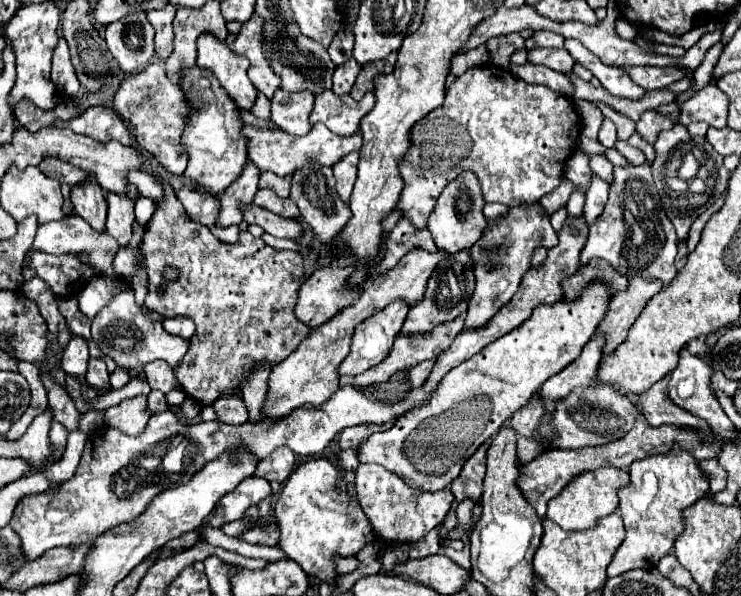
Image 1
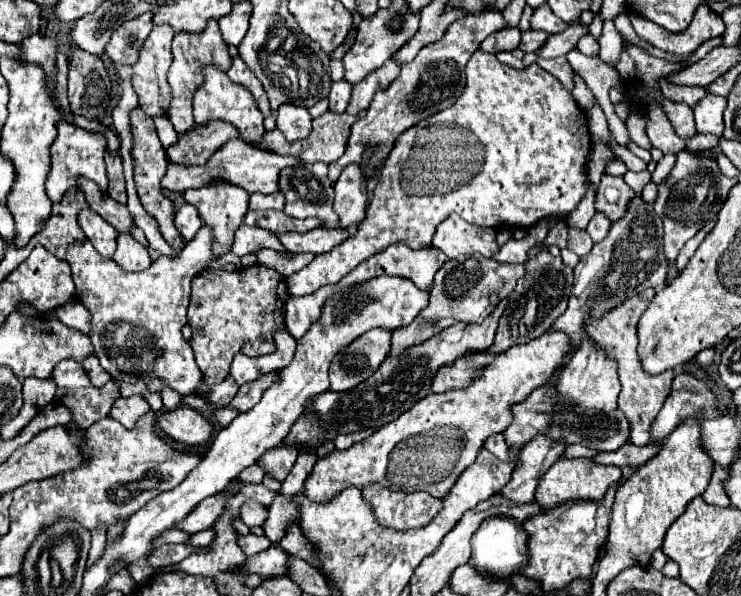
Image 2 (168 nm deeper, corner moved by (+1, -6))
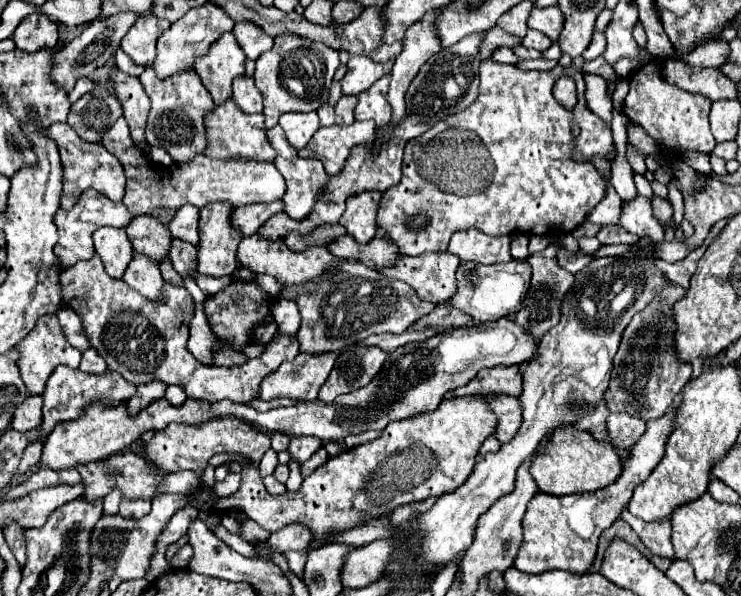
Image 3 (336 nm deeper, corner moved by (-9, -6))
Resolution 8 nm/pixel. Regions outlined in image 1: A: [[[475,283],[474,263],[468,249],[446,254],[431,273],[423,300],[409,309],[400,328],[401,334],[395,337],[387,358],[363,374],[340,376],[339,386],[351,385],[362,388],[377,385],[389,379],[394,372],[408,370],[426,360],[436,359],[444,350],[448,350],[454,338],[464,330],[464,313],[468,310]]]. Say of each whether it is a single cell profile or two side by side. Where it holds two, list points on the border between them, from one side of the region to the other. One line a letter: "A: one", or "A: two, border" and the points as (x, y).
A: two, border (463, 315), (459, 314), (437, 324), (424, 334), (401, 334)

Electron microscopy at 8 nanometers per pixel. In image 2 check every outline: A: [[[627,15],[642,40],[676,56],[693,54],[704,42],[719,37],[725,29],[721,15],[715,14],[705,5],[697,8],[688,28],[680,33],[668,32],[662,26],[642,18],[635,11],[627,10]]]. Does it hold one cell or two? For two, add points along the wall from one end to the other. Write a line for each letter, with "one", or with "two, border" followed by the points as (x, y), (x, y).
A: one

